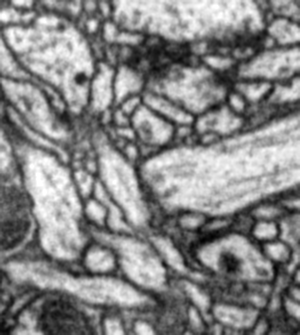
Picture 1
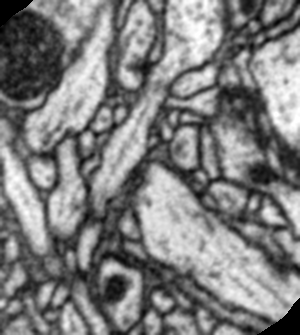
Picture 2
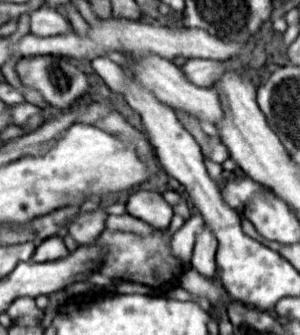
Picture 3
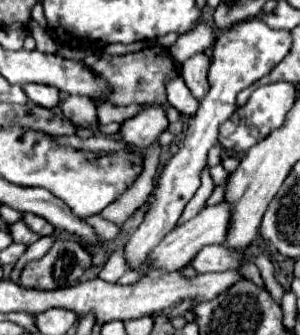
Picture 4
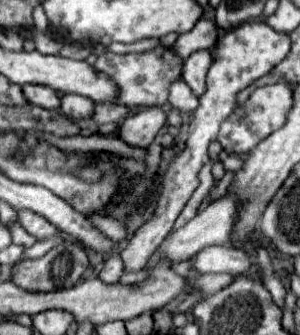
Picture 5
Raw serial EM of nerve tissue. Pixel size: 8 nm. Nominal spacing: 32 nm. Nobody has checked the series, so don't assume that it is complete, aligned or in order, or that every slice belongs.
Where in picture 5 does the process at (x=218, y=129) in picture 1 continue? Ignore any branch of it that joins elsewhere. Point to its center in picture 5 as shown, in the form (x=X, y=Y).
(x=73, y=107)

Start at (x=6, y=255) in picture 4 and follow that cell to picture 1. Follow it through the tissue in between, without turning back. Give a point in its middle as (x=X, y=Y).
(x=279, y=254)

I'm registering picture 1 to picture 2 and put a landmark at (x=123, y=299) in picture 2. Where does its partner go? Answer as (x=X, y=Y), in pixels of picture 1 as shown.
(x=245, y=263)

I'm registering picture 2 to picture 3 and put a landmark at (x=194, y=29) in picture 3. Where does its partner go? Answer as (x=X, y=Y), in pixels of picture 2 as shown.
(x=7, y=196)

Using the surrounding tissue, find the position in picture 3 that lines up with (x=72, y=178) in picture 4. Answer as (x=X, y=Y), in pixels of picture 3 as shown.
(x=72, y=163)

